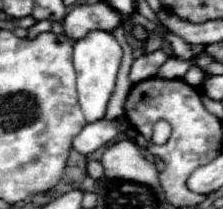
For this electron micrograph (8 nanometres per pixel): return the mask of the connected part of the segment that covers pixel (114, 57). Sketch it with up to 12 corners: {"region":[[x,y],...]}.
{"region":[[113,33],[75,41],[77,95],[87,123],[105,117],[123,49]]}

